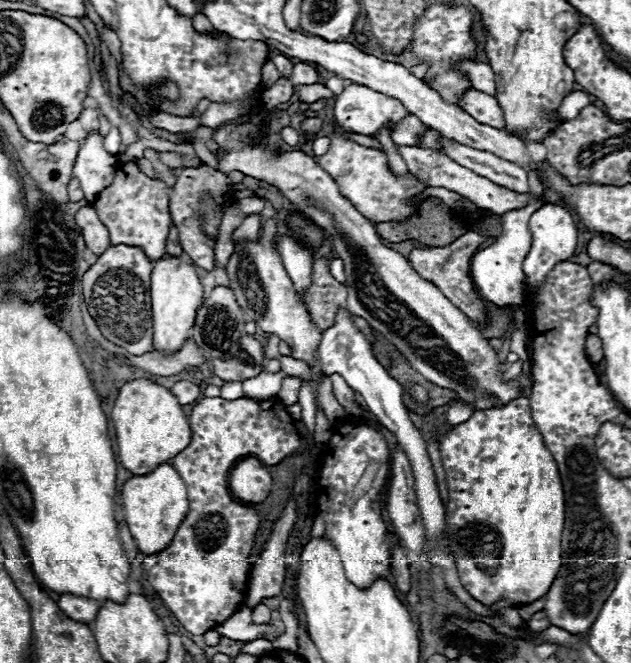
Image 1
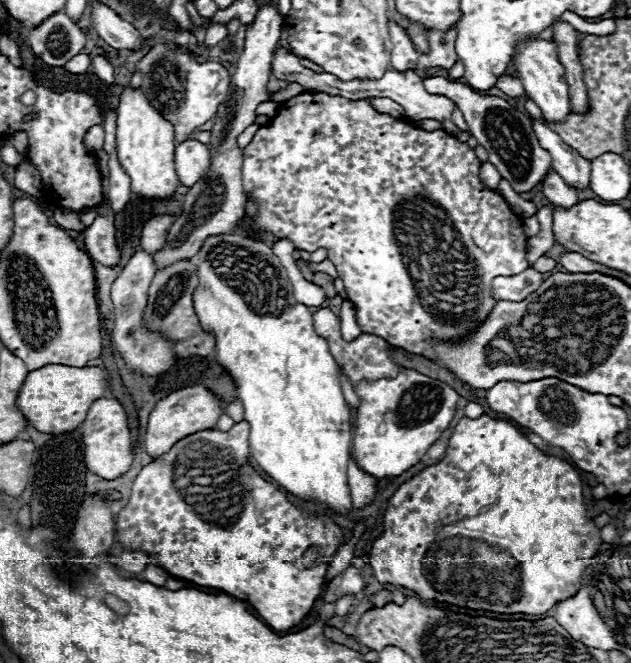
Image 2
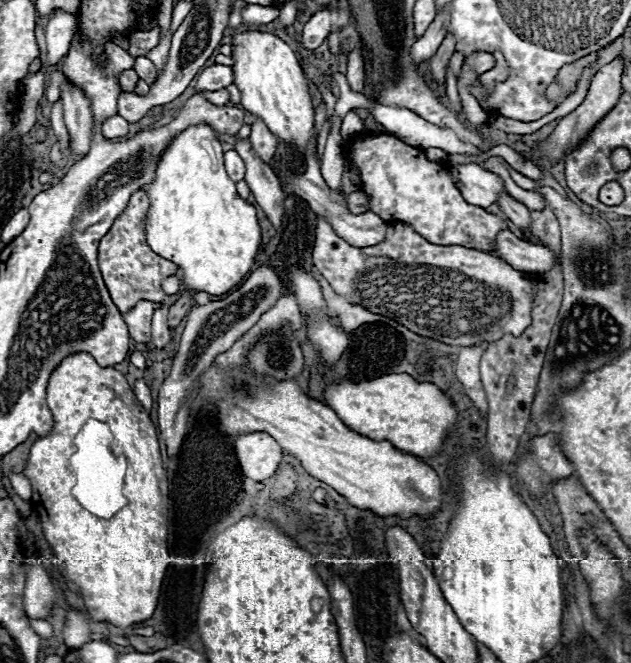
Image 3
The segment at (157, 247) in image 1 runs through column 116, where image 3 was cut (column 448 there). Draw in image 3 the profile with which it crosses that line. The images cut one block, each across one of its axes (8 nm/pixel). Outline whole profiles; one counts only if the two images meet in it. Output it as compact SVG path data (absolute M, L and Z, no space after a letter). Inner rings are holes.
M356 136L346 142L346 152L358 168L362 192L372 198L370 210L386 222L408 222L432 244L458 244L484 252L492 252L496 248L498 232L508 230L508 222L498 214L486 212L480 206L470 206L454 186L448 166L430 162L420 148L408 146L394 136Z

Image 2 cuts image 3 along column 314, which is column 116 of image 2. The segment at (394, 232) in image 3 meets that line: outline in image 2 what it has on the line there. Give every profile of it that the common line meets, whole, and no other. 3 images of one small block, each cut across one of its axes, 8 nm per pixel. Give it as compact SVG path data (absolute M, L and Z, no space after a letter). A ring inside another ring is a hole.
M106 200L104 206L106 206L106 214L96 216L94 224L84 230L84 244L88 256L94 262L100 262L108 268L116 268L120 264L120 248L116 242L114 212L110 210Z

